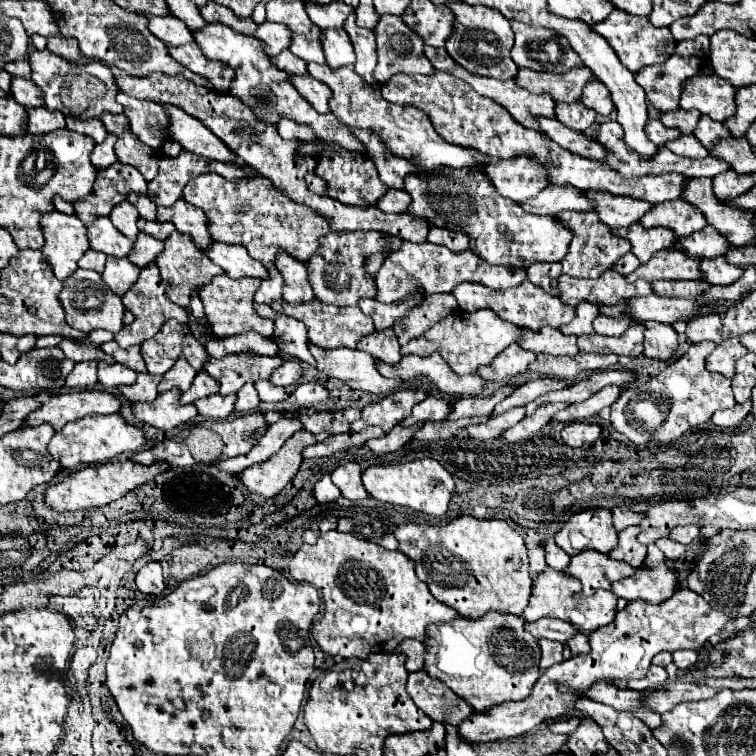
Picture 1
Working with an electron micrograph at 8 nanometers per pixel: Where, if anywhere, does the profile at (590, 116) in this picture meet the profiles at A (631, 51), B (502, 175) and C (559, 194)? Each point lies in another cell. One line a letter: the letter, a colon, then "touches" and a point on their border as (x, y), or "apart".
A: apart
B: apart
C: apart

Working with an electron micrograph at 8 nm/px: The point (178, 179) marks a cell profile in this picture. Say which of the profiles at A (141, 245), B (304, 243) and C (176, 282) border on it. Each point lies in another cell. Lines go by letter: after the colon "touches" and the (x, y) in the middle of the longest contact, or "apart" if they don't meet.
A: apart
B: touches (190, 181)
C: apart

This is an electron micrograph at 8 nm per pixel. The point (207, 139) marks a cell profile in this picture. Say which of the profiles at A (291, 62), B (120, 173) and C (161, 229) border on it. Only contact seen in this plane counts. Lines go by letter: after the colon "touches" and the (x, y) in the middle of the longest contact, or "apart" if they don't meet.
A: apart
B: apart
C: apart

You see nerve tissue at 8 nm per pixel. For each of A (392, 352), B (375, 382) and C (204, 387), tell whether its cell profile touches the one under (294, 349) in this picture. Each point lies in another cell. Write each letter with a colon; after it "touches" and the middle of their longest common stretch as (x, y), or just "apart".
A: apart
B: touches (312, 354)
C: apart

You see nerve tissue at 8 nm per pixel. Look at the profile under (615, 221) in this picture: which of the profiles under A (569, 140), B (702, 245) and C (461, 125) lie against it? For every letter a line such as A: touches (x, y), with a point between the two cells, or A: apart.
A: apart
B: apart
C: touches (622, 194)

